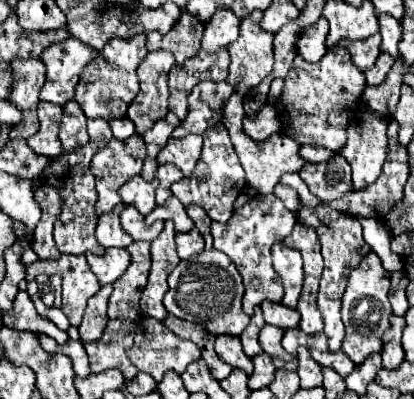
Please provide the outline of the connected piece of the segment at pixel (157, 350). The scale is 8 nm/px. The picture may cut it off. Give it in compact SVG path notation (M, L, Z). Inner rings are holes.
M141 317L141 319L139 319L139 323L137 323L137 333L135 333L135 343L133 343L133 347L127 351L127 355L129 355L131 363L133 363L139 371L149 373L149 375L155 379L155 383L159 383L167 371L175 371L175 373L181 375L191 361L201 359L201 351L199 351L199 347L197 347L195 343L185 341L185 339L179 339L179 337L173 335L161 321L149 319L149 317Z

